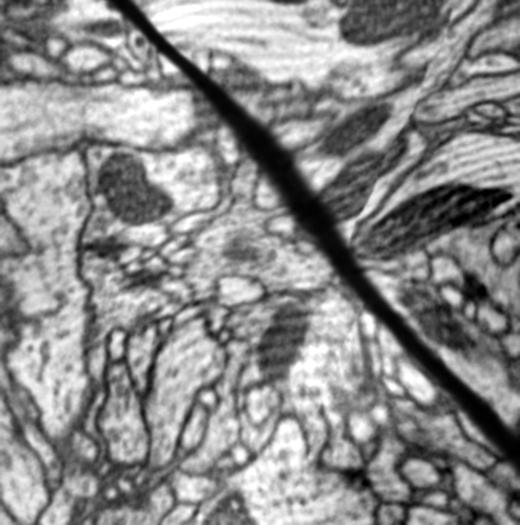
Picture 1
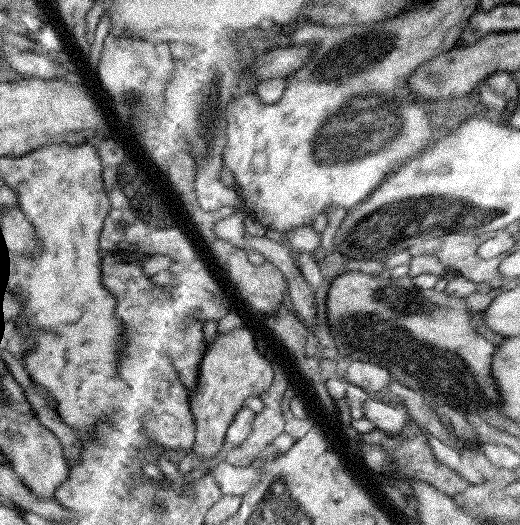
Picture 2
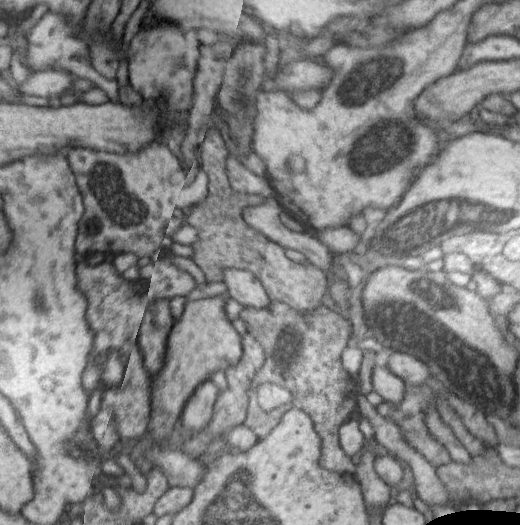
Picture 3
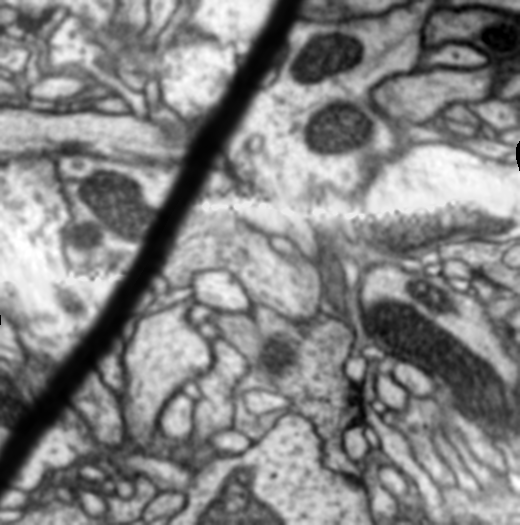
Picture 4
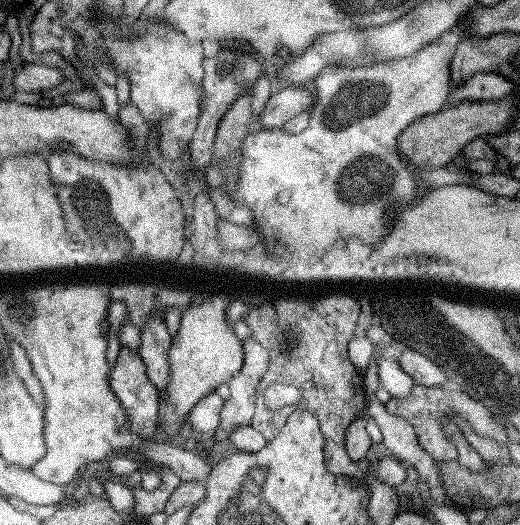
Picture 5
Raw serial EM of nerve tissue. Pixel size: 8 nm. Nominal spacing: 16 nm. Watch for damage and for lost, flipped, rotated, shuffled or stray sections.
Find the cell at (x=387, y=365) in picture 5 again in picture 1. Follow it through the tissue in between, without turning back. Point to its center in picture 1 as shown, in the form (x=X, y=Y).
(x=422, y=389)

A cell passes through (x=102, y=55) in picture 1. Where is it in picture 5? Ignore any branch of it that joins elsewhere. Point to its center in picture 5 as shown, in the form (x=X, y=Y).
(x=31, y=79)

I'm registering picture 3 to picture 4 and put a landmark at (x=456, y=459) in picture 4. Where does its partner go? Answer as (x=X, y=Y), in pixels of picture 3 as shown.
(x=450, y=435)

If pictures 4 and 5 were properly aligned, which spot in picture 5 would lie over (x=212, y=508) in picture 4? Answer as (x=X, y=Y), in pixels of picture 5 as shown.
(x=230, y=504)

